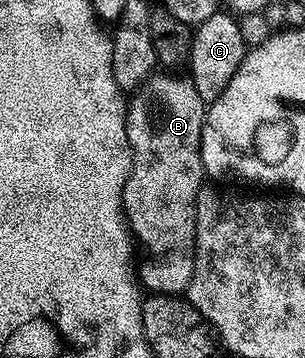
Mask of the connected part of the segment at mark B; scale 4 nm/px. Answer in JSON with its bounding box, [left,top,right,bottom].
[124,71,206,295]

